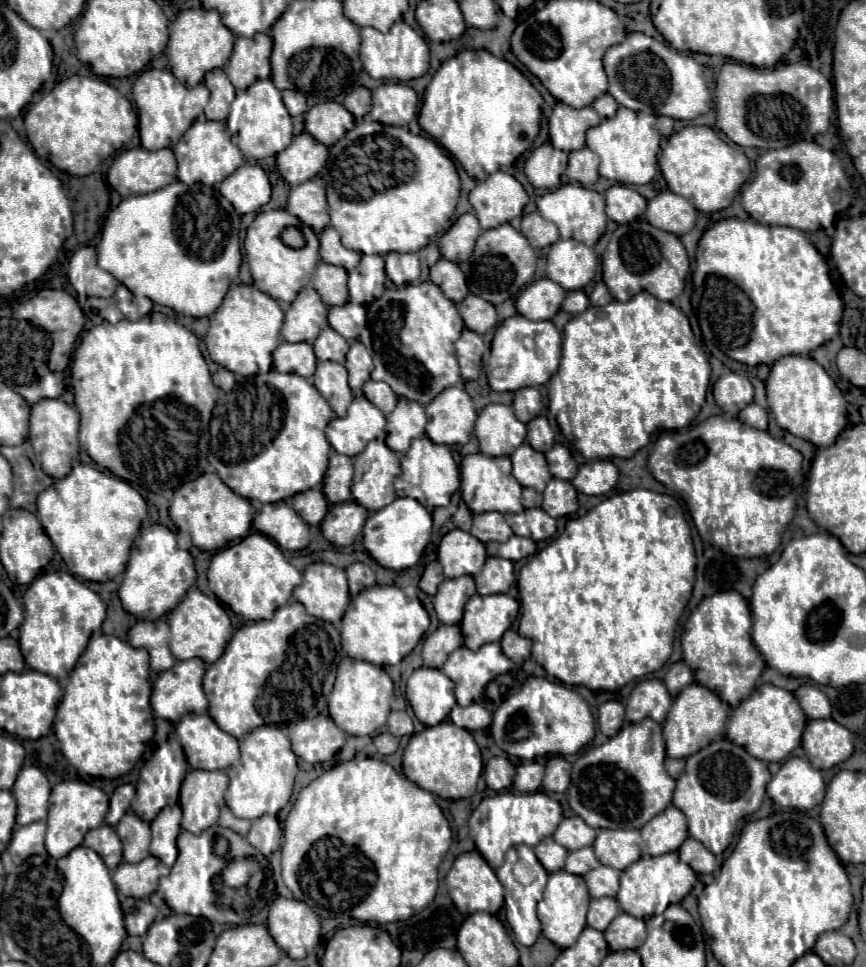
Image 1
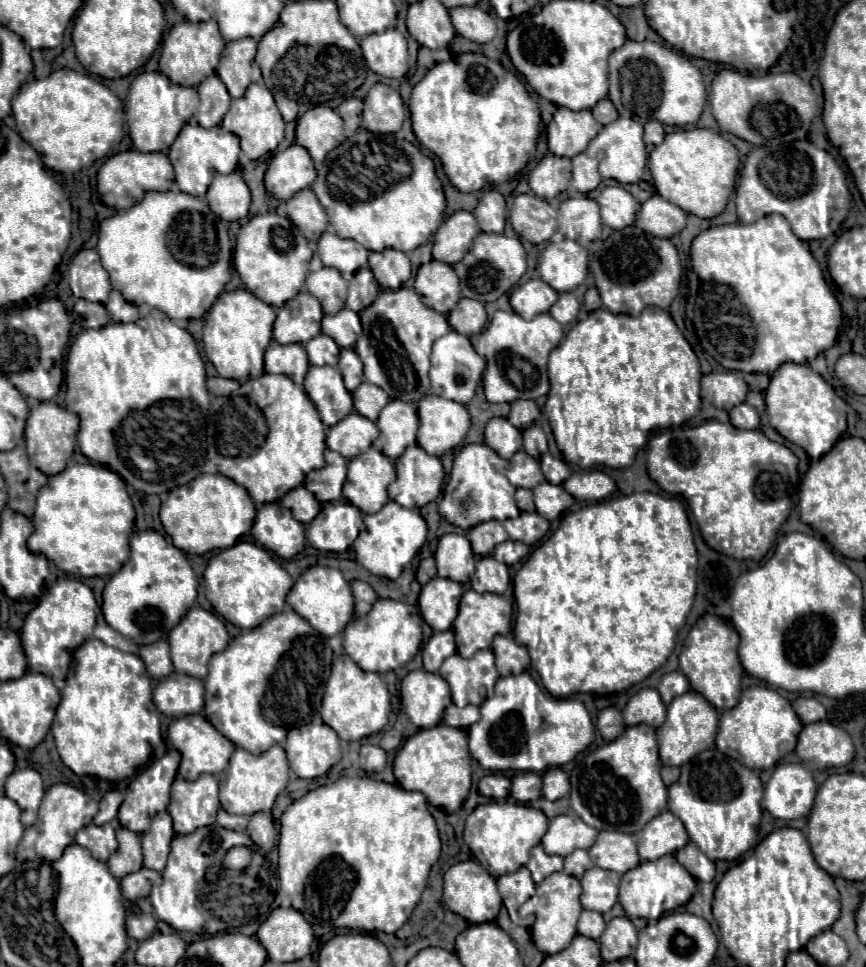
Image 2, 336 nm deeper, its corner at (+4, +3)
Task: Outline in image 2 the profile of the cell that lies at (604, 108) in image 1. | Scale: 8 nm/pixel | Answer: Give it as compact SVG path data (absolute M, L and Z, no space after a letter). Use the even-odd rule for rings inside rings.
M608 98L600 100L600 102L592 108L592 114L596 116L596 120L598 120L600 124L610 124L612 120L618 118L618 112L616 112L614 104L612 104Z

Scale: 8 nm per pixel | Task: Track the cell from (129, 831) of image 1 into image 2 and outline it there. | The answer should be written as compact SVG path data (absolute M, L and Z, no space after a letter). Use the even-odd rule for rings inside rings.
M120 828L116 832L116 840L118 850L108 858L108 868L116 878L122 880L124 876L142 868L142 848L140 848L140 836L126 828Z

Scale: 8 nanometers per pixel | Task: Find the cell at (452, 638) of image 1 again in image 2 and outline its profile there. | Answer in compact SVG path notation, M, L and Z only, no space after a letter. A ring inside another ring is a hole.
M450 630L446 632L436 632L428 644L422 650L424 656L424 670L426 672L438 672L440 664L452 656L456 652L456 644L454 644L454 636Z

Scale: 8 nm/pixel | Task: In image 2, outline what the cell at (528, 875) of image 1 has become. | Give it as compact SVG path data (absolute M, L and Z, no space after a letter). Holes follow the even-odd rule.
M522 866L518 872L508 874L508 876L500 876L498 878L498 892L502 896L503 905L508 908L508 914L512 918L512 922L520 924L520 926L532 926L534 916L526 916L520 918L518 916L518 908L530 898L534 896L534 880L528 872L526 866Z

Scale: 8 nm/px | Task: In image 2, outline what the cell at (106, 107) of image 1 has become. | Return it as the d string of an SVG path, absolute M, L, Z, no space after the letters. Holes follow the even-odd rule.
M70 68L52 72L42 80L26 82L12 98L18 134L42 156L44 164L62 174L78 172L112 154L104 144L120 144L124 108L102 82Z

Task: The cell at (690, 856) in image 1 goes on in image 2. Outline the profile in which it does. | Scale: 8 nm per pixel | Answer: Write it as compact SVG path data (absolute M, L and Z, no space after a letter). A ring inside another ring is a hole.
M688 842L682 850L676 852L676 860L680 860L680 864L684 864L684 868L688 868L688 872L692 872L692 876L696 880L702 882L710 882L714 880L714 862L708 860L700 848L696 848L696 844Z

